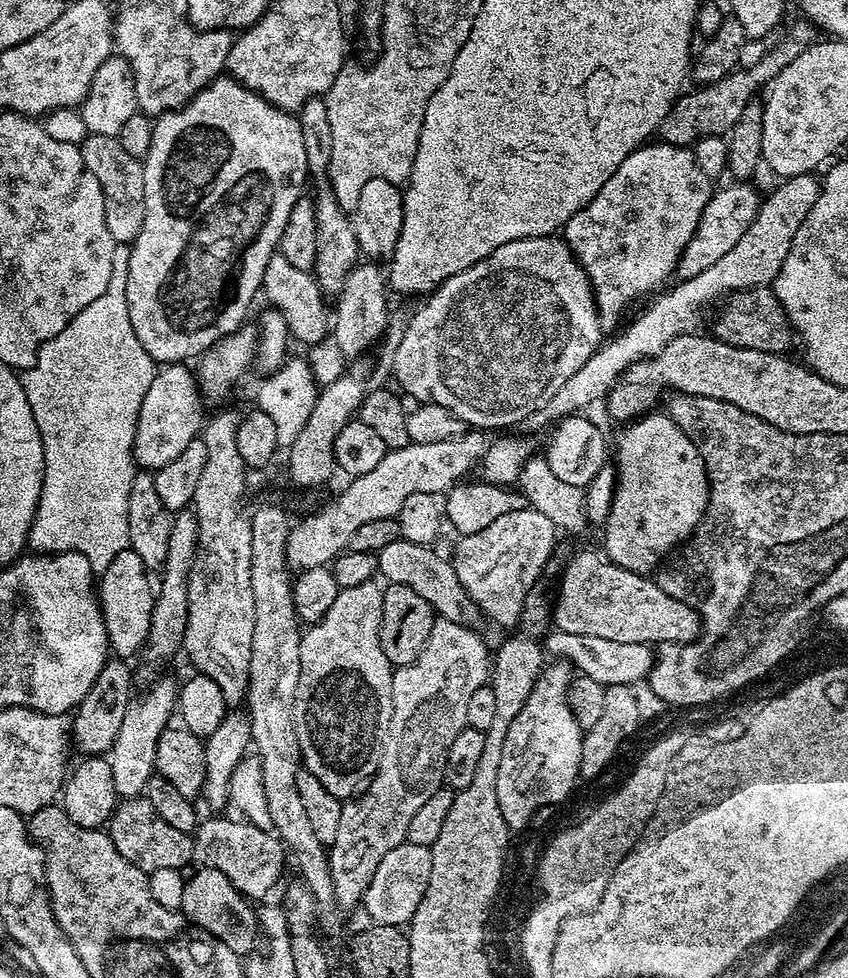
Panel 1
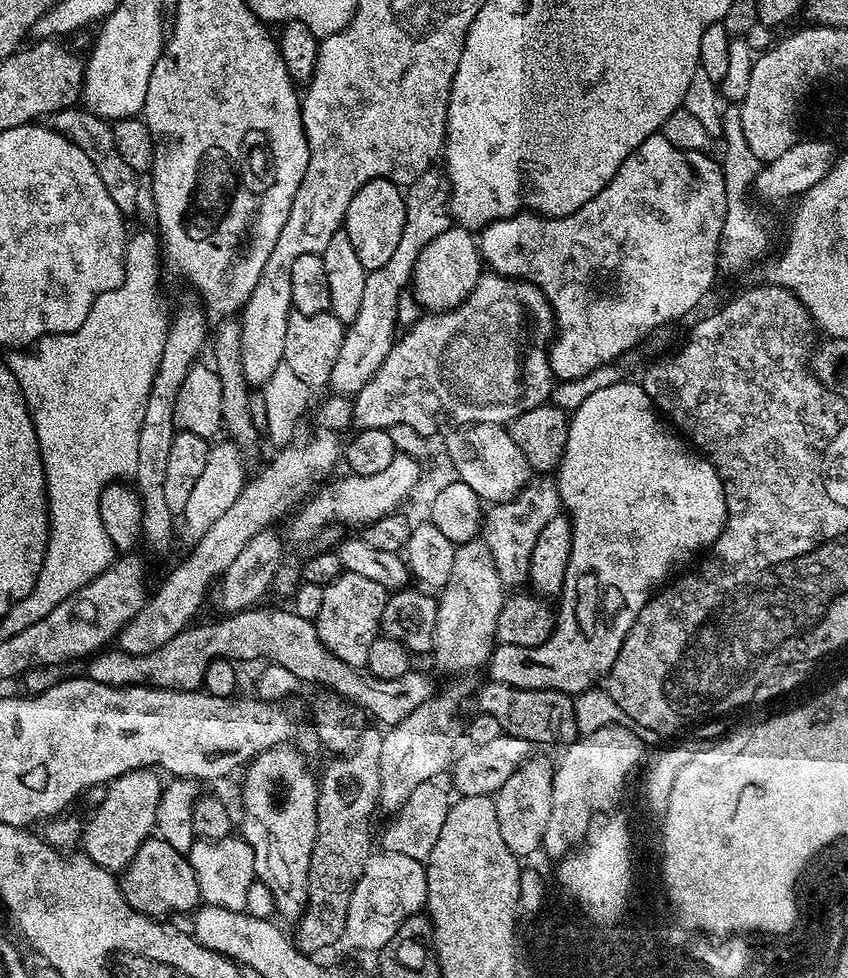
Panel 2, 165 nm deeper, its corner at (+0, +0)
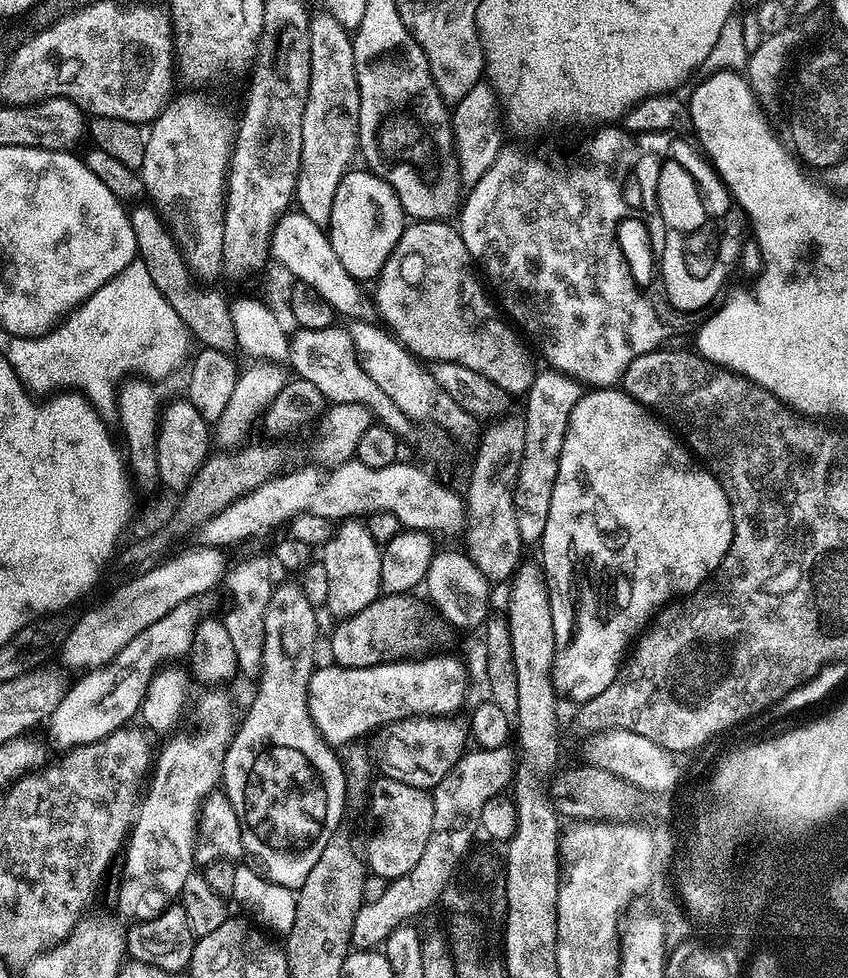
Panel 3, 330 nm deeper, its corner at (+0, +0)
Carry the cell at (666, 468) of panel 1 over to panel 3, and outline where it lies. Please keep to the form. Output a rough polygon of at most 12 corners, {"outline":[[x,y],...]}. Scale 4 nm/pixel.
{"outline":[[619,387],[570,414],[538,542],[552,685],[598,698],[732,541]]}

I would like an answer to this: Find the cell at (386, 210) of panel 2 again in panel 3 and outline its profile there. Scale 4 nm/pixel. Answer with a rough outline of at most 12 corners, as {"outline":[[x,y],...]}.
{"outline":[[349,170],[326,231],[346,274],[372,282],[406,217],[385,180]]}

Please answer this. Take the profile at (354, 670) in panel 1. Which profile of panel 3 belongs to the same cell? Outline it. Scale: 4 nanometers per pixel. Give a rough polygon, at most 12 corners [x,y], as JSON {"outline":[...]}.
{"outline":[[365,521],[335,525],[322,547],[326,611],[366,610],[380,597],[381,545]]}

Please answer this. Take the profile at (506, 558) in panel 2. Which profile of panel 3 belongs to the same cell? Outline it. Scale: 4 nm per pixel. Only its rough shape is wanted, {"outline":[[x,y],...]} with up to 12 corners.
{"outline":[[540,370],[523,401],[518,534],[546,530],[580,381]]}

